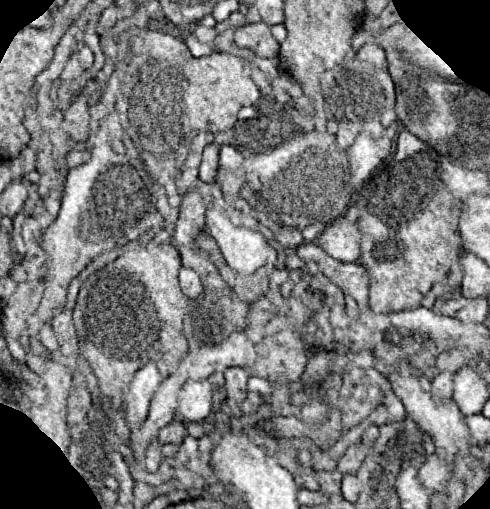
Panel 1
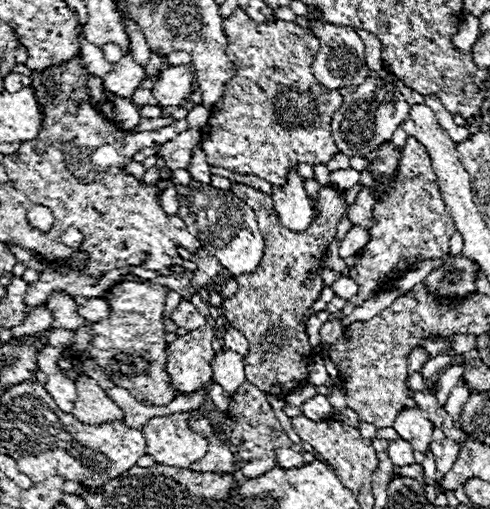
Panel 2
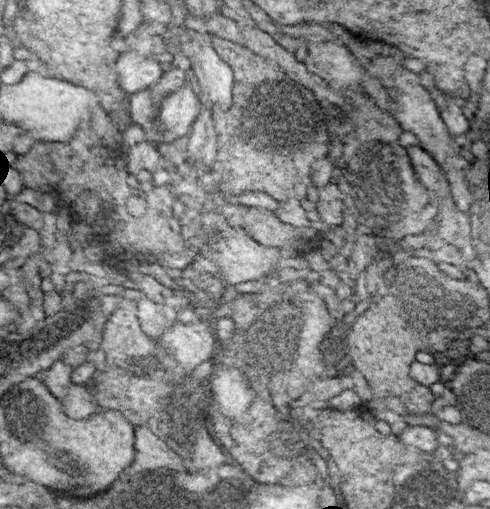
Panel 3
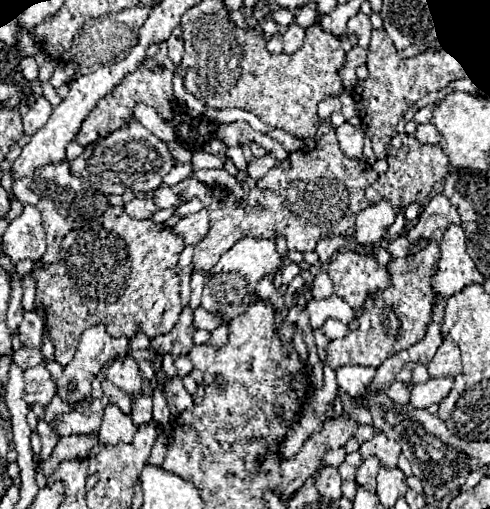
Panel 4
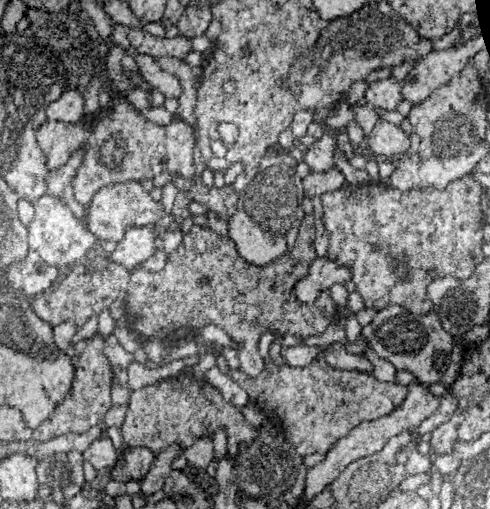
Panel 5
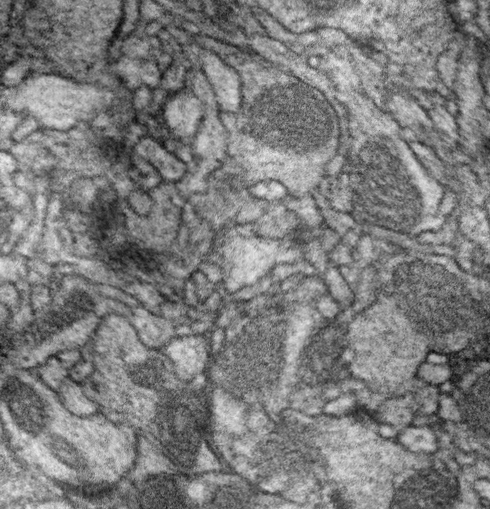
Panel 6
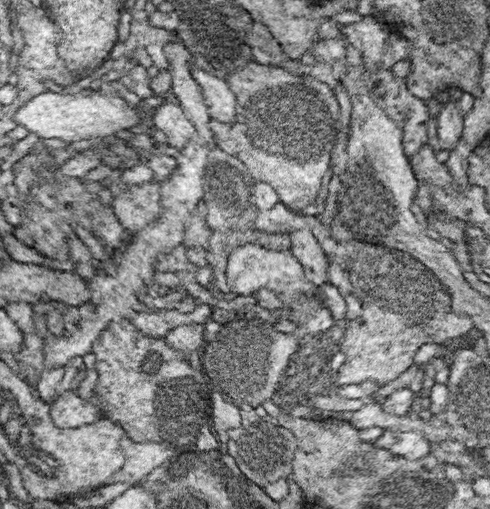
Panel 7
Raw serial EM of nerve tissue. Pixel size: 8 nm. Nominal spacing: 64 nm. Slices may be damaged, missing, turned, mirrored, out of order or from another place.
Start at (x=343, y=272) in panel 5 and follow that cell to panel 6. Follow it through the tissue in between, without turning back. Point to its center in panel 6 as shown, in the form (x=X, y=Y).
(x=303, y=206)

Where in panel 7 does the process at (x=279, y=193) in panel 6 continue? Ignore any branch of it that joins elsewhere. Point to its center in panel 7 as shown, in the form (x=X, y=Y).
(x=265, y=198)

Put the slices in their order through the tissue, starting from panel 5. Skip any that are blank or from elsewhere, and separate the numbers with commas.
5, 2, 4, 3, 6, 1, 7

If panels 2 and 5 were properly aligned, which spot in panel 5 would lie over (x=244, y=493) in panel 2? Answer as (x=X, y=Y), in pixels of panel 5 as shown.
(x=13, y=307)

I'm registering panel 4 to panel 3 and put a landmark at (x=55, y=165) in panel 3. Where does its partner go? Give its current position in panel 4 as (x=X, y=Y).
(x=222, y=486)

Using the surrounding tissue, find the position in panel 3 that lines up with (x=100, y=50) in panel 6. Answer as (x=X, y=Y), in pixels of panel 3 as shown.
(x=97, y=50)

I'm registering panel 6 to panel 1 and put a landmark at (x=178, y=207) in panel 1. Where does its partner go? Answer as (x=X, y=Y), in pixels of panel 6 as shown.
(x=332, y=228)

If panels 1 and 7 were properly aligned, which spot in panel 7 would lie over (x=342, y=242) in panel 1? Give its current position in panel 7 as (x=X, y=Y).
(x=185, y=342)

